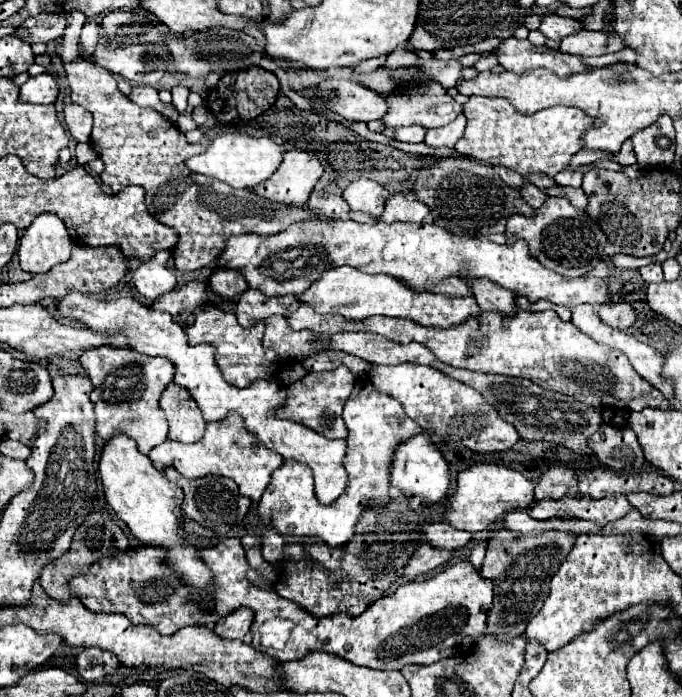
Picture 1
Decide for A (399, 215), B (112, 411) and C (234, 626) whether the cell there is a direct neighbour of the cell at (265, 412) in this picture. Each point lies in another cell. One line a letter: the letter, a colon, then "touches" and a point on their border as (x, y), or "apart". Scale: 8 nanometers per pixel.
A: apart
B: touches (164, 358)
C: apart

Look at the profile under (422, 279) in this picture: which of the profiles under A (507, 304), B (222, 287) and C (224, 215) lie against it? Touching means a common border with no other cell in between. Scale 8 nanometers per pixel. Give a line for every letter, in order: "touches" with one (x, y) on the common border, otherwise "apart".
A: touches (493, 282)
B: touches (237, 271)
C: touches (267, 235)

